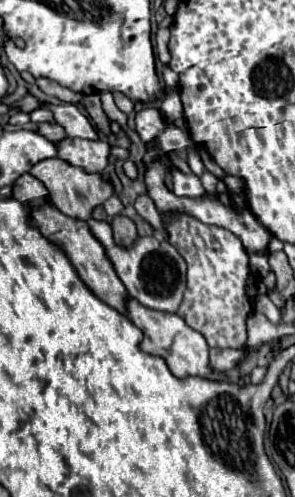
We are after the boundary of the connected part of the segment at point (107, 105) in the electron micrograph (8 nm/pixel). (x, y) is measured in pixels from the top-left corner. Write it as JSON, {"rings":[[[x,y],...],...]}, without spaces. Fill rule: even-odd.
{"rings":[[[103,92],[100,93],[100,99],[102,102],[102,108],[107,115],[110,121],[115,121],[120,124],[124,132],[126,132],[129,138],[133,138],[136,132],[131,132],[130,136],[130,128],[127,126],[127,115],[123,113],[121,110],[118,109],[116,106],[112,93],[110,92]]]}

